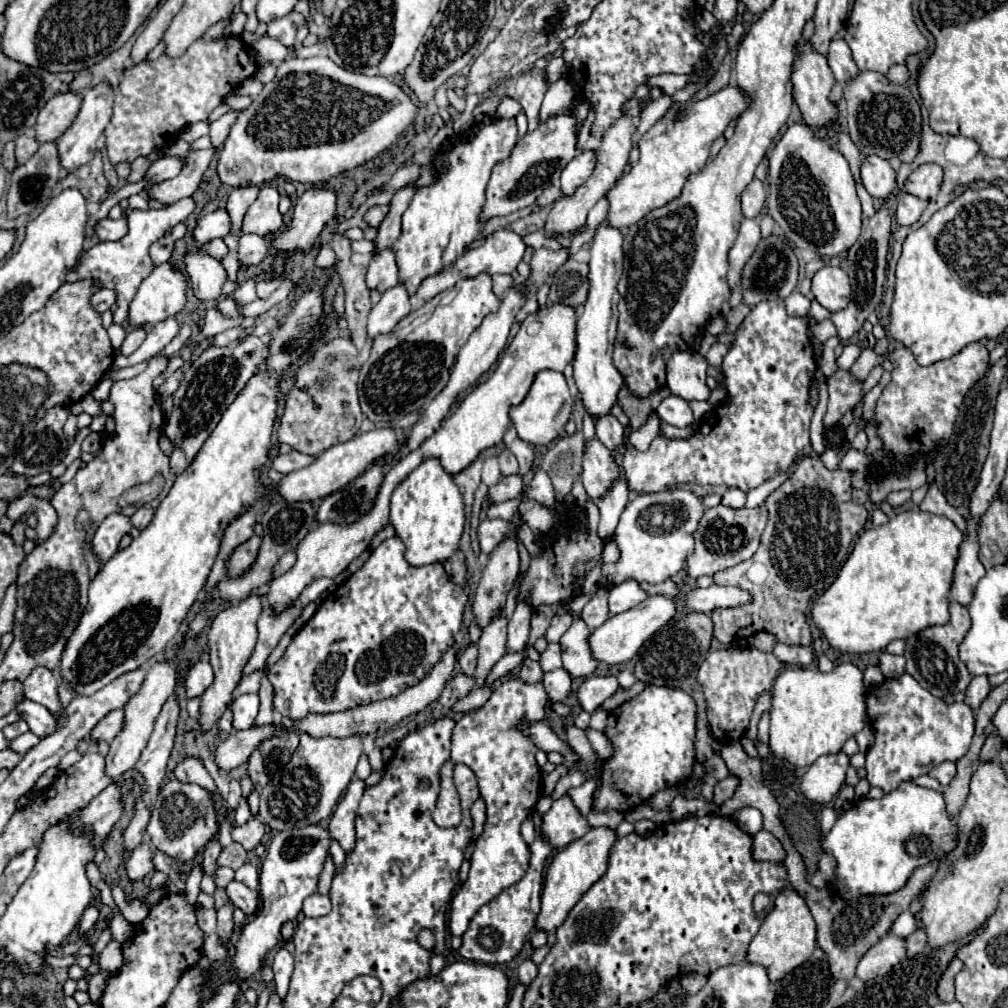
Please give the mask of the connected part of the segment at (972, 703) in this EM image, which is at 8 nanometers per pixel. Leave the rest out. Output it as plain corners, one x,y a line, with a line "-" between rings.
981,675
981,677
973,677
967,691
965,691
965,703
971,707
971,709
977,709
983,699
987,697
987,693
991,691
989,683
987,683
987,677

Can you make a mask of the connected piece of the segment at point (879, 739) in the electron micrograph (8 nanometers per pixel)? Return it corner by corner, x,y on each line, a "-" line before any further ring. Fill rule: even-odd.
907,673
897,679
887,679
883,685
869,691
867,711
875,735
873,745
867,749
867,779
885,793
897,789
903,781
913,781
929,773
931,767
943,761
959,761
967,753
975,729
975,715
965,703
947,705

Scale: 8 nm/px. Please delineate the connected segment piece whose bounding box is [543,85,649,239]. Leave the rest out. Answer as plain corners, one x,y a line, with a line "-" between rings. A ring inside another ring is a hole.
647,85
639,87
637,93
635,93
635,97
637,97
637,99
633,99
633,101
629,101
629,103
625,105
625,117
621,117
621,119
603,135
601,147
597,149
597,155
599,155
599,157
597,157
597,167
595,167
593,175
591,175
581,187
577,187
573,195
561,195
561,197
553,203
551,211
549,211
549,215
547,215
547,221
545,221
545,225
543,225
543,235
545,235
547,239
555,239
557,235
571,233
571,231
579,229
581,225
585,225
585,219
587,219
589,209
591,209
601,197
605,197
605,193
611,189
611,185
623,175
623,169
625,169
625,165
627,165
627,161
629,161
629,153
631,153
631,135
633,135
633,131
635,131
637,125
639,125
639,115
641,115
641,103
639,103
639,101
643,101
643,99
649,97
649,87
647,87

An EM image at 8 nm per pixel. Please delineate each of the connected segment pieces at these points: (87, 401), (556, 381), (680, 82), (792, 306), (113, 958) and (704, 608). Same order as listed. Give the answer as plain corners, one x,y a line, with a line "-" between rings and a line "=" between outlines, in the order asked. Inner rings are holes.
90,394
85,396
82,400
71,405
71,413
79,415
87,413
91,417
99,417
101,415
100,402
94,399
=
539,371
539,375
535,375
531,391
525,395
523,403
519,403
519,407
511,407
511,423
517,429
519,439
527,441
529,445
547,445
565,427
571,409
573,409
573,397
571,397
571,391
567,387
563,373
=
691,73
689,75
657,75
657,77
651,77
649,83
659,85
667,95
673,95
675,91
687,85
687,79
691,79
=
793,291
793,293
785,299
785,309
787,309
787,313
789,313
789,315
795,315
795,317
807,315
809,305
811,305
811,301
809,301
803,293
799,293
799,291
=
109,941
99,957
99,967
105,971
117,971
117,955
121,955
117,941
=
711,585
707,589
693,589
685,595
685,605
691,611
701,611
711,615
713,609
717,607
739,607
747,603
751,595
739,587
719,587

